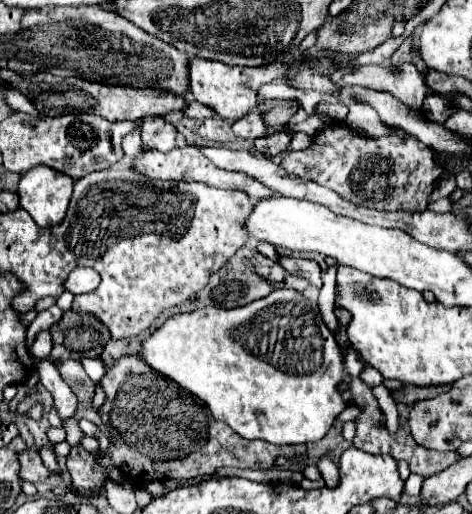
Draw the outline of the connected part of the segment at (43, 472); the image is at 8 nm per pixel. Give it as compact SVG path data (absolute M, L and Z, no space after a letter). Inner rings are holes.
M25 449L21 455L19 455L19 463L21 463L21 479L25 481L31 481L31 483L39 483L43 481L47 475L49 475L49 469L43 465L41 457L31 451L31 449Z

